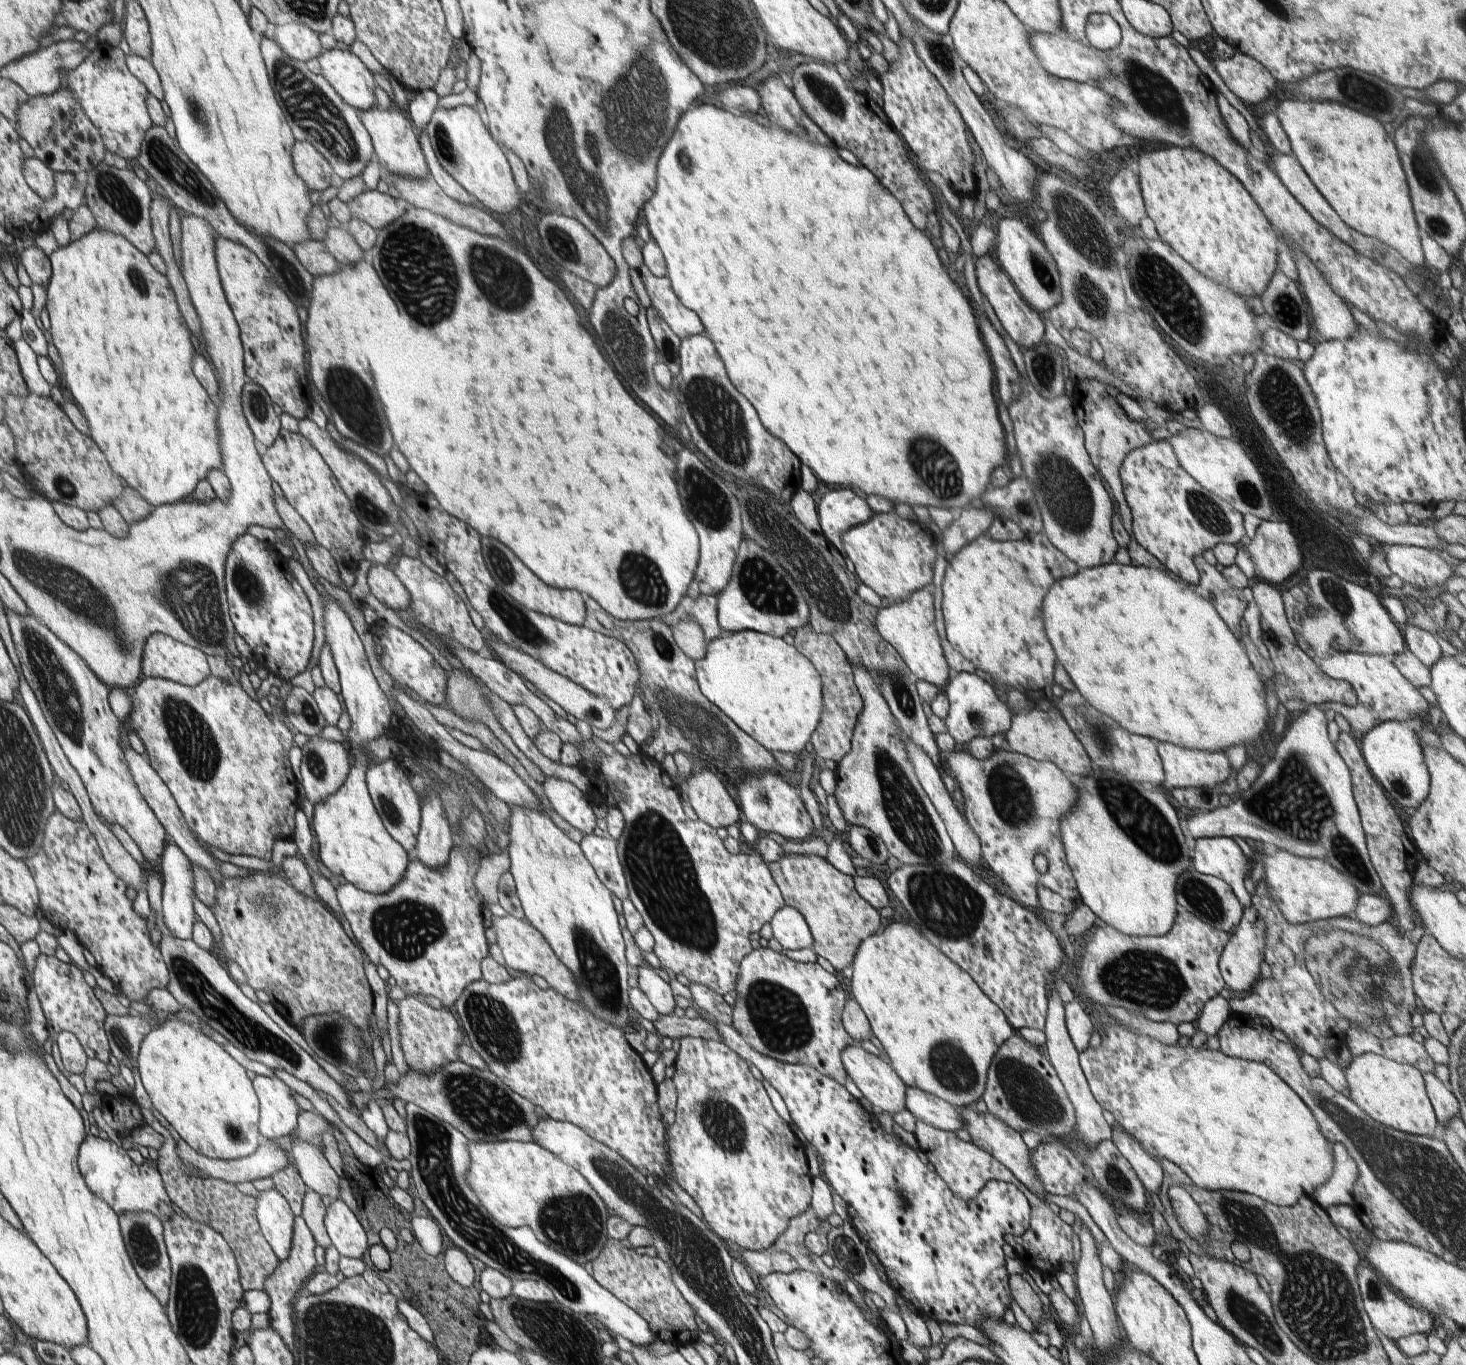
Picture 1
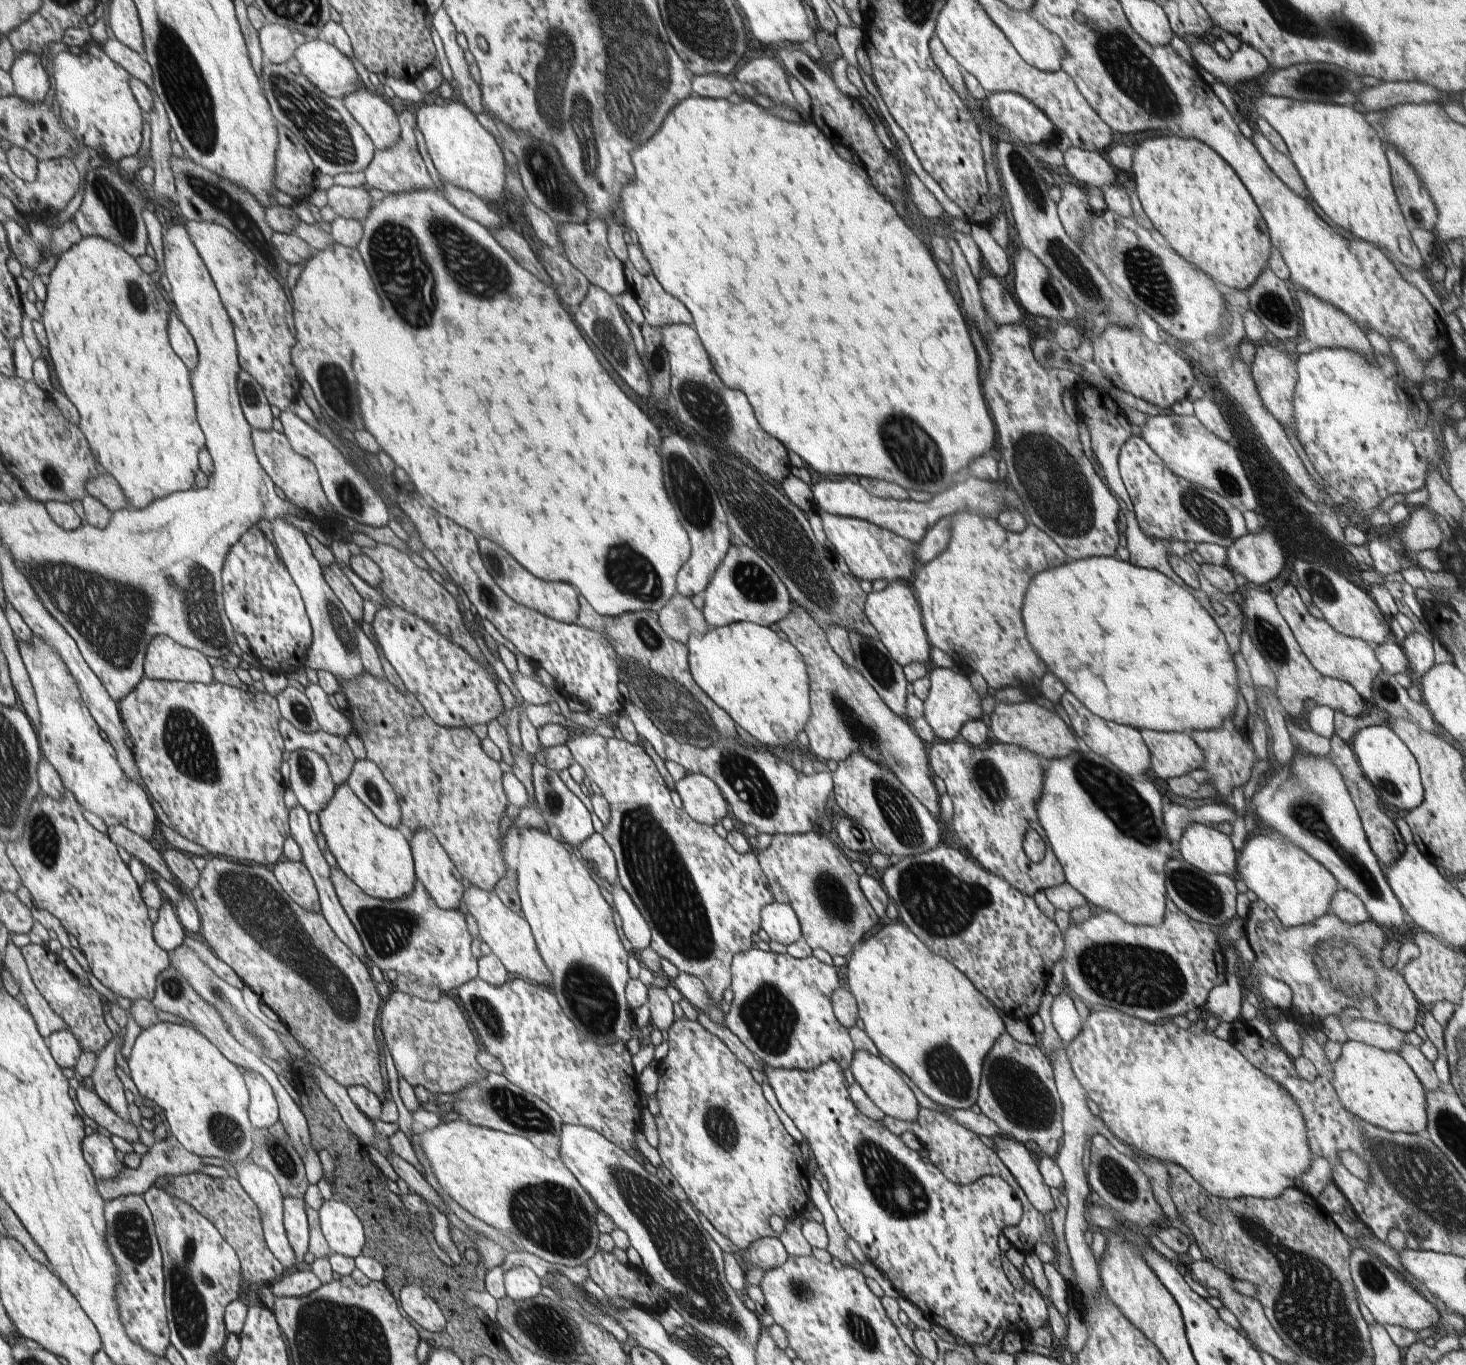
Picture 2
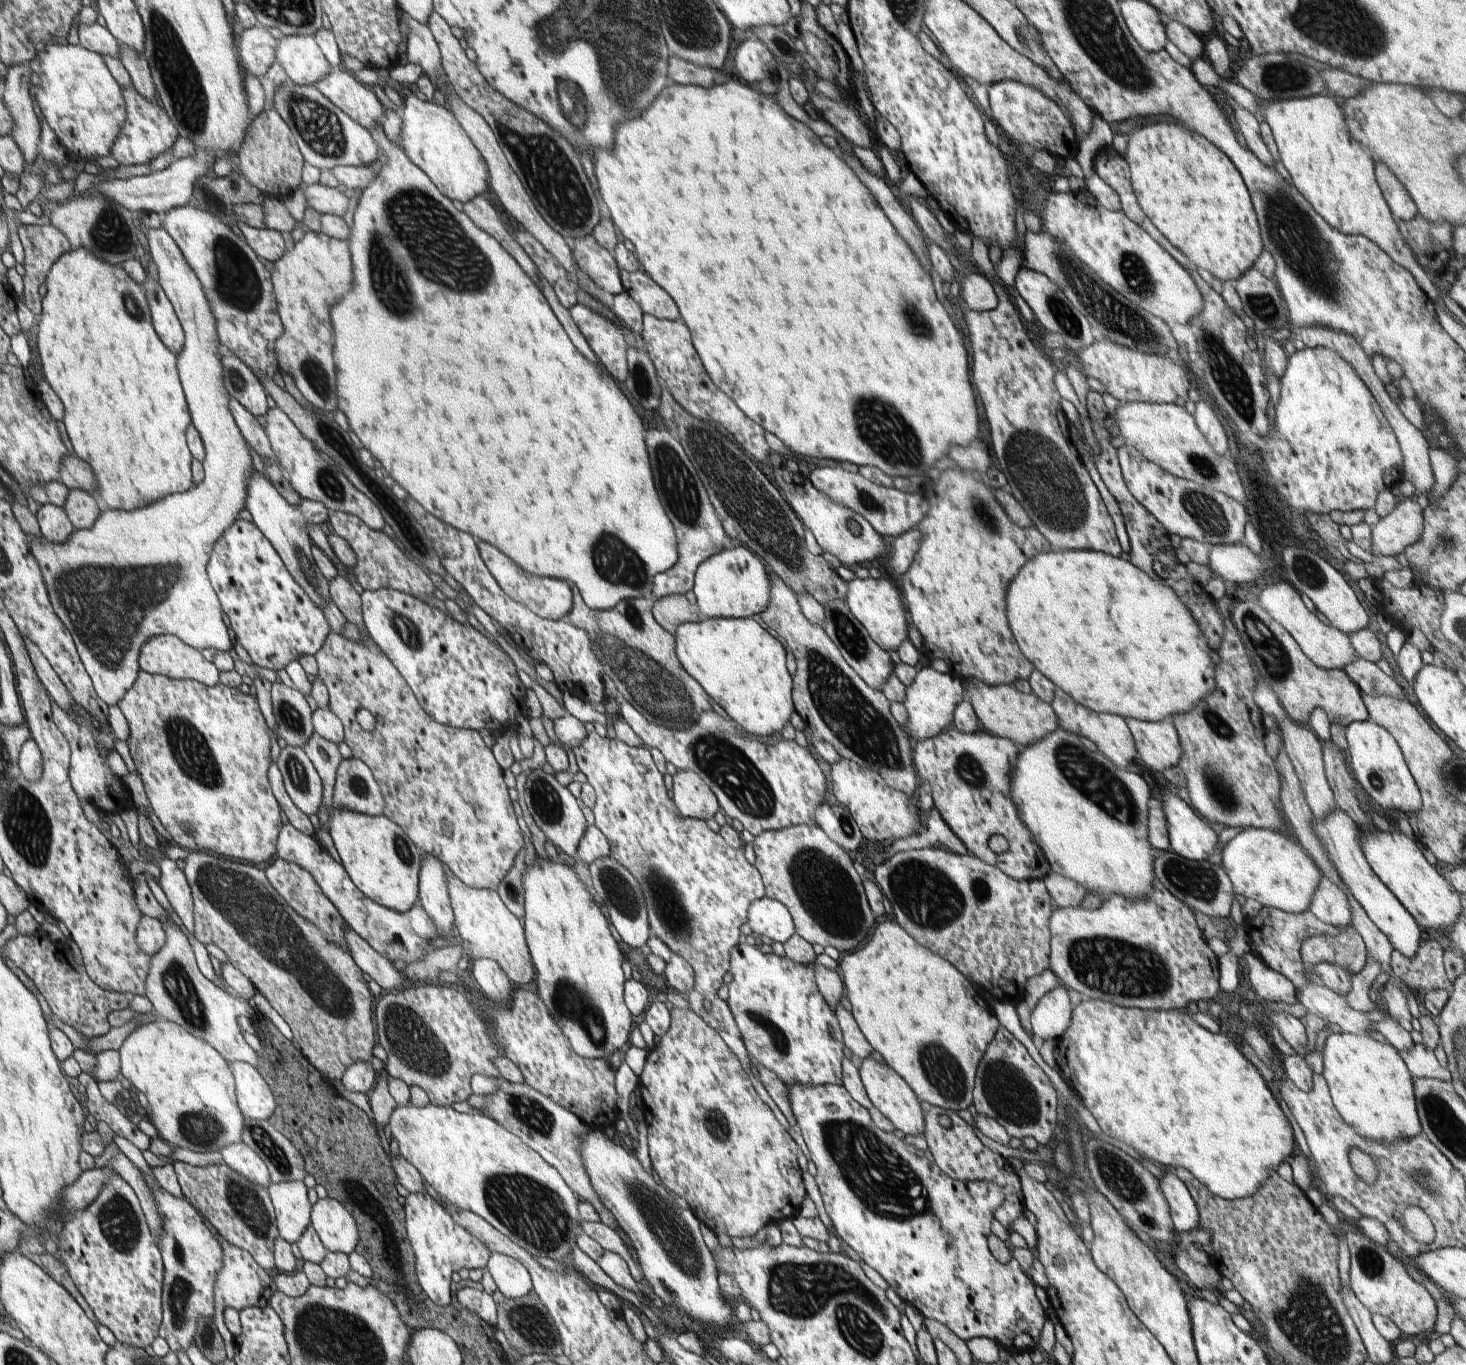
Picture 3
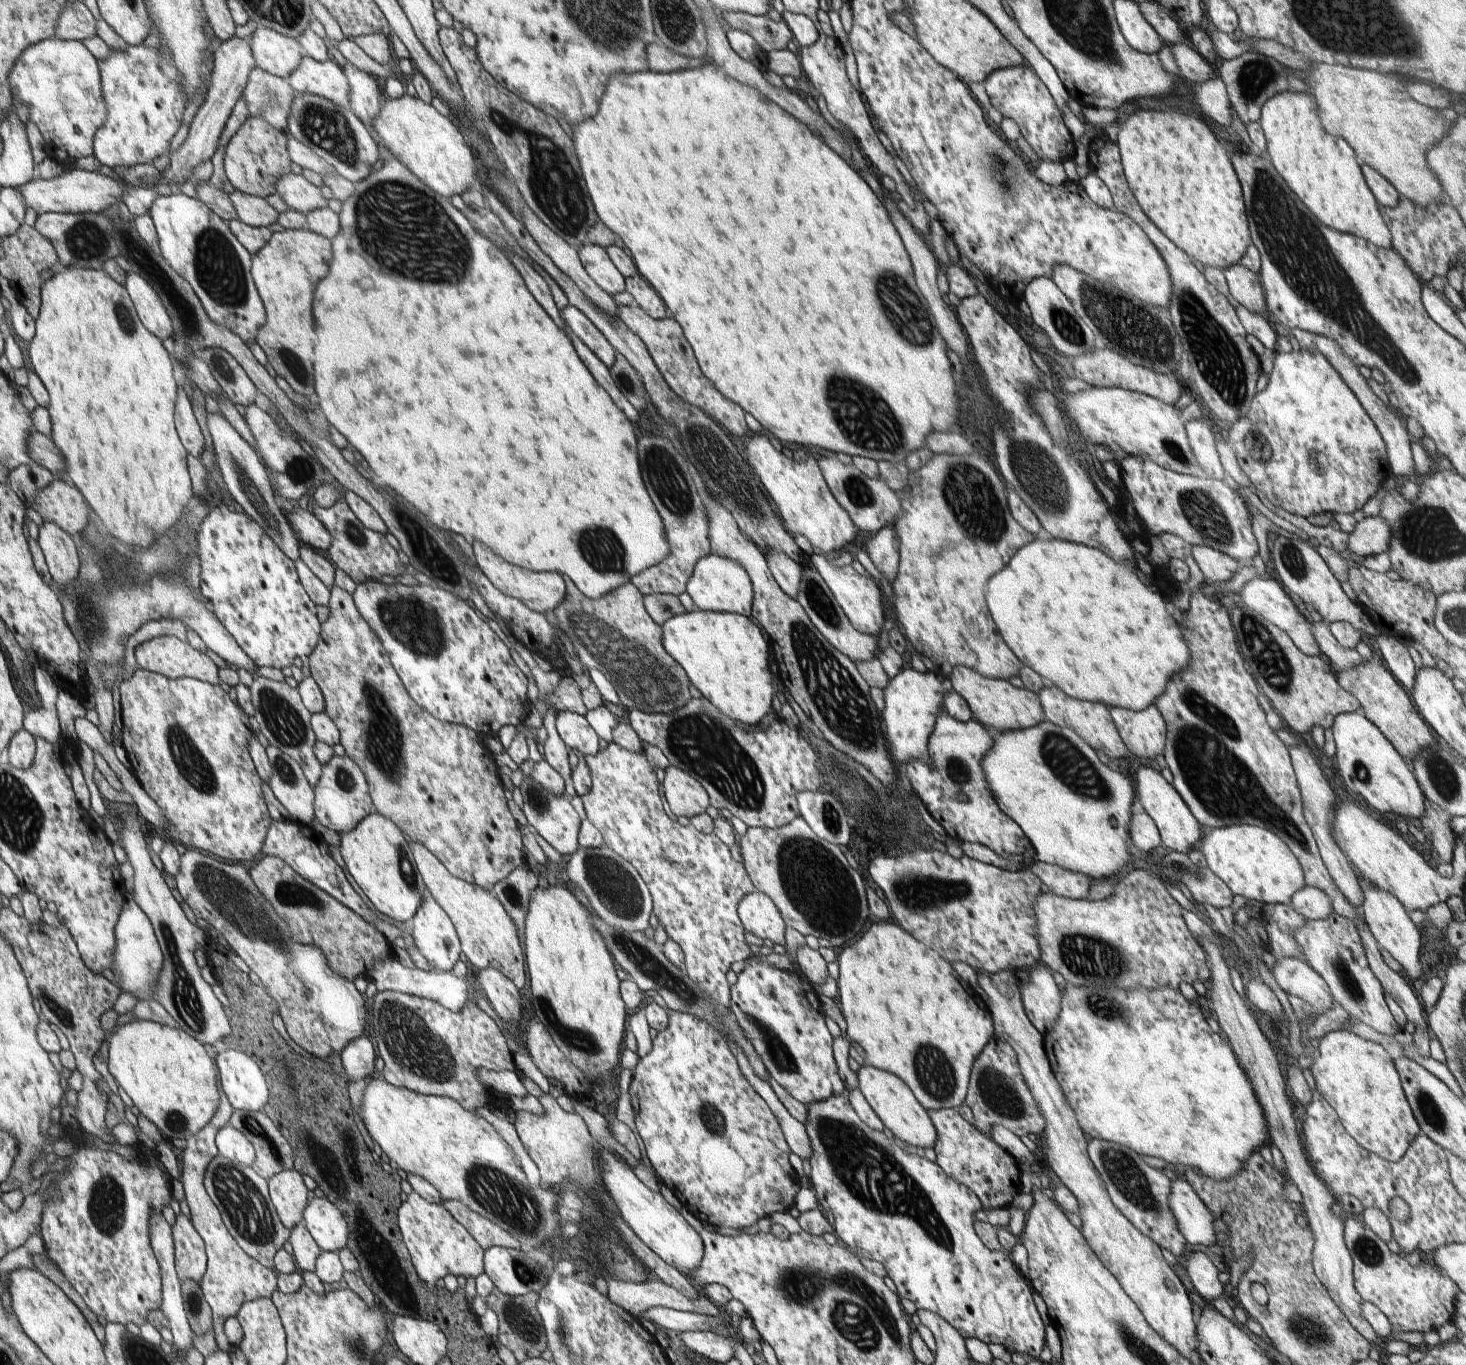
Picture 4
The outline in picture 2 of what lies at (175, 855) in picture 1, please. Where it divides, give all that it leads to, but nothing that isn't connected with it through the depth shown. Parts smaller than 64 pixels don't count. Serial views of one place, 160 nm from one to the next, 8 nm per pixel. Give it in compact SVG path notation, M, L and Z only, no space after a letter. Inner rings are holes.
M164 899L163 905L157 912L158 917L154 923L155 940L167 953L170 953L184 942L185 928L175 911L174 904L169 899Z

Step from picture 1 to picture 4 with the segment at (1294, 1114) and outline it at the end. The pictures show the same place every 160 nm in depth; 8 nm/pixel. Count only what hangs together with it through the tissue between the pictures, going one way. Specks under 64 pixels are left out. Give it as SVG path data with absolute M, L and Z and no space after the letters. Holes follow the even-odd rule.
M1066 986L1066 991L1062 993L1061 996L1061 1011L1058 1015L1056 1024L1043 1035L1044 1037L1044 1048L1056 1080L1060 1083L1070 1106L1074 1109L1074 1112L1077 1114L1077 1119L1079 1126L1082 1127L1082 1130L1085 1132L1088 1138L1092 1139L1104 1139L1107 1141L1112 1141L1113 1143L1121 1144L1122 1146L1128 1147L1133 1151L1136 1151L1138 1154L1145 1154L1150 1156L1156 1156L1166 1160L1168 1164L1176 1164L1176 1166L1192 1166L1192 1168L1198 1168L1203 1175L1210 1177L1213 1181L1224 1181L1236 1176L1245 1167L1247 1160L1251 1157L1253 1153L1259 1151L1264 1146L1270 1145L1270 1133L1269 1128L1267 1127L1267 1120L1265 1119L1265 1112L1263 1111L1262 1105L1256 1096L1254 1087L1252 1086L1251 1080L1247 1077L1247 1074L1243 1071L1241 1064L1238 1062L1236 1055L1234 1054L1233 1048L1231 1047L1230 1041L1223 1036L1222 1034L1214 1033L1210 1025L1206 1021L1204 1015L1197 1002L1190 1002L1180 993L1180 991L1171 989L1170 987L1157 988L1156 990L1149 991L1144 987L1137 987L1136 989L1131 989L1126 992L1118 992L1118 988L1074 988L1074 986Z

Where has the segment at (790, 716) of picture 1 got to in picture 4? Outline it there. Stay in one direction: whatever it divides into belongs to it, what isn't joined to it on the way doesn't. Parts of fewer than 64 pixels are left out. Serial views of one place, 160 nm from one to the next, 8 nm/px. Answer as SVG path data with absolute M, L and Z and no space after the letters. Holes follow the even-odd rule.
M712 611L686 612L667 620L663 626L663 644L674 660L685 669L692 684L716 708L736 722L754 726L760 720L772 715L772 698L785 687L779 674L772 670L774 655L770 642L762 628L747 616L736 613L717 613Z

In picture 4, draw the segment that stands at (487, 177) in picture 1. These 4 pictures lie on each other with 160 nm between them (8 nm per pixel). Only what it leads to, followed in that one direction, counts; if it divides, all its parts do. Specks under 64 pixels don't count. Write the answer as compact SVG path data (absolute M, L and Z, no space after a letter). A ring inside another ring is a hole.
M404 94L399 99L383 98L372 130L381 138L384 150L401 160L440 196L450 199L472 186L476 178L476 160L474 154L470 156L470 146L450 118L442 116L420 97Z

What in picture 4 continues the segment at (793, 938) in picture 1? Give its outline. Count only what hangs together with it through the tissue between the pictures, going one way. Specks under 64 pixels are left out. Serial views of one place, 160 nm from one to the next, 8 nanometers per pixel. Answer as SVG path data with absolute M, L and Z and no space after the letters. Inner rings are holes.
M758 890L752 891L738 903L737 911L746 931L785 946L787 926L776 903L769 896Z

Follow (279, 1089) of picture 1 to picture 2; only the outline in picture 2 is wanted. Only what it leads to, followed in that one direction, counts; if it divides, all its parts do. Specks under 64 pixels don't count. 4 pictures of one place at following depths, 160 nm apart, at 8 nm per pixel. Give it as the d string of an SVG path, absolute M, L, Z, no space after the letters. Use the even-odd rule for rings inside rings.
M246 1069L245 1083L251 1092L250 1117L255 1127L269 1129L280 1120L280 1103L271 1084L258 1072Z

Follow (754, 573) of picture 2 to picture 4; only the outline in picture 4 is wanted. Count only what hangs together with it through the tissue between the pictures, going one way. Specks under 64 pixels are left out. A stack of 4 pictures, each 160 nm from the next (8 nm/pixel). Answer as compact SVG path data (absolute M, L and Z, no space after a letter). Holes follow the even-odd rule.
M712 552L702 557L695 564L686 591L702 611L736 613L752 618L753 584L746 569L736 560Z

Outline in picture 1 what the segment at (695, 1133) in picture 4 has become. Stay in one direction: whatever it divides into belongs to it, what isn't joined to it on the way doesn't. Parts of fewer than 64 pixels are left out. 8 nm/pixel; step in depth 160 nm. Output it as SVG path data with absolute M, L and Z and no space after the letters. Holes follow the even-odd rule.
M684 1036L681 1039L681 1050L678 1052L678 1058L673 1066L676 1071L672 1079L678 1092L678 1101L676 1120L674 1124L670 1125L669 1130L669 1159L671 1160L672 1176L694 1199L694 1202L700 1206L703 1219L721 1239L726 1242L732 1241L739 1244L743 1249L750 1251L769 1249L774 1246L776 1239L788 1228L792 1217L797 1217L799 1214L806 1212L806 1209L811 1206L813 1182L810 1169L808 1169L808 1160L806 1159L806 1146L796 1137L792 1125L786 1123L774 1109L762 1081L757 1080L752 1075L752 1072L748 1069L747 1062L721 1041L707 1041L698 1037Z

